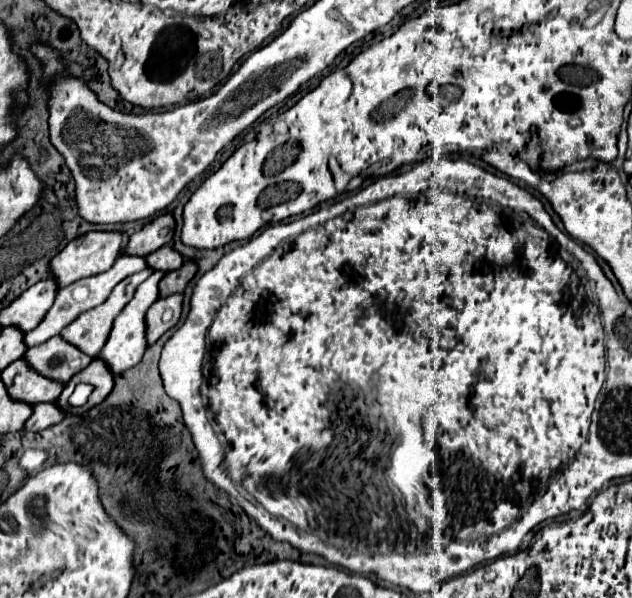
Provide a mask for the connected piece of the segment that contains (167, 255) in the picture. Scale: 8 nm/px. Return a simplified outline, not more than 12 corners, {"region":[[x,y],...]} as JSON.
{"region":[[170,245],[146,257],[156,271],[174,271],[184,257]]}

